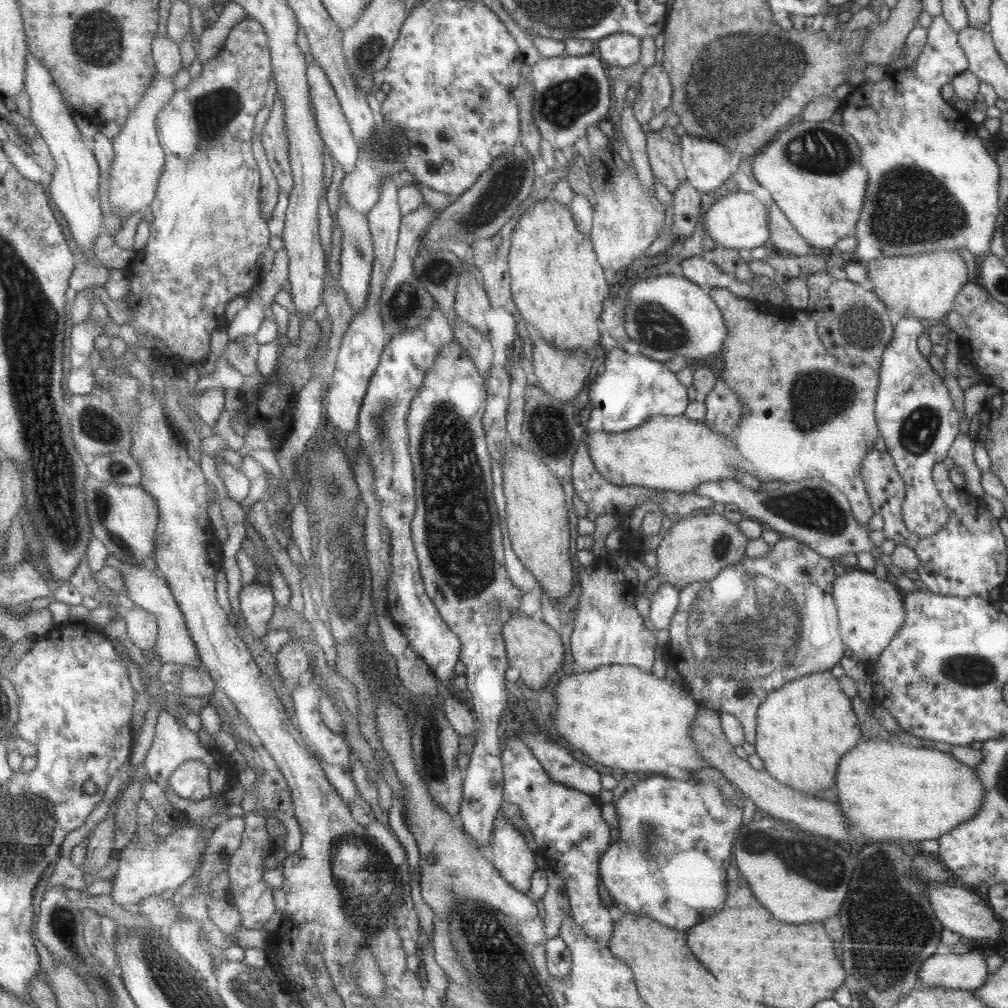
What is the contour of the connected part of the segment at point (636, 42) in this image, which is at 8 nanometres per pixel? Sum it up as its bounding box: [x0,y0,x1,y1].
[595,33,641,67]

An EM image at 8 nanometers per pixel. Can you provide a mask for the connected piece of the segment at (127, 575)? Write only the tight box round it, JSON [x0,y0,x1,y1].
[123,565,205,671]

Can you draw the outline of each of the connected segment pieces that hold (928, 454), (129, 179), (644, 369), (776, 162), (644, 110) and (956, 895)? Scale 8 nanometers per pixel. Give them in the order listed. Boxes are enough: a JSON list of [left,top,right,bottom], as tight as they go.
[[874,315,959,536],[110,73,175,221],[588,348,687,432],[751,120,867,253],[632,63,672,124],[925,882,1003,940]]

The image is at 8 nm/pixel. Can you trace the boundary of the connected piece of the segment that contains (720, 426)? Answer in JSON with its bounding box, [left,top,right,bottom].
[698,378,744,436]

